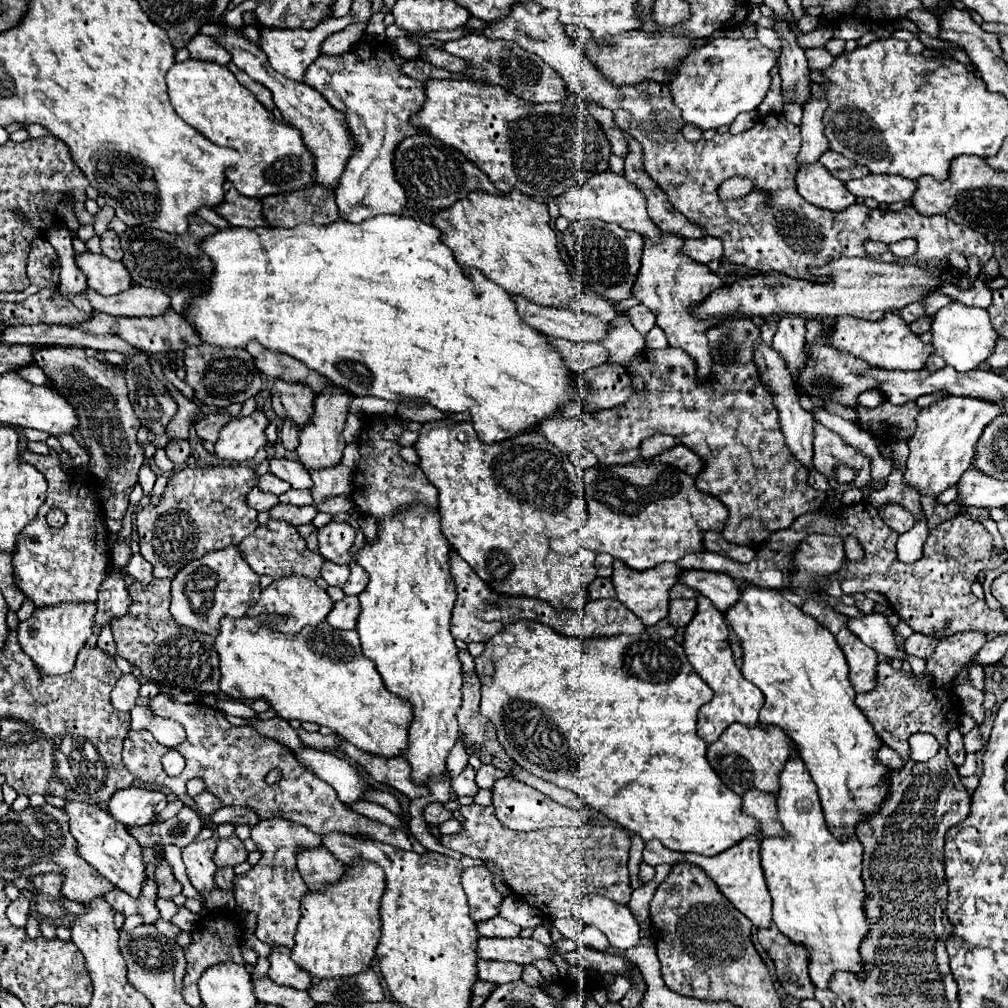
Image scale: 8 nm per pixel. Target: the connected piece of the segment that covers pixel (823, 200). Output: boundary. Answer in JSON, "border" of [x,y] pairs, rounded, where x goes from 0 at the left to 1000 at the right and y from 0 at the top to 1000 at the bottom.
{"border":[[[803,163],[791,171],[791,190],[811,206],[836,210],[848,202],[848,194],[814,163]]]}

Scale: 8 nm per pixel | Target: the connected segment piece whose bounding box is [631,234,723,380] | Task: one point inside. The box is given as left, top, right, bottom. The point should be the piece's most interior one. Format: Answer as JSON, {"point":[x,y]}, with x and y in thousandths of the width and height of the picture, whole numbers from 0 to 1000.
{"point":[663,280]}

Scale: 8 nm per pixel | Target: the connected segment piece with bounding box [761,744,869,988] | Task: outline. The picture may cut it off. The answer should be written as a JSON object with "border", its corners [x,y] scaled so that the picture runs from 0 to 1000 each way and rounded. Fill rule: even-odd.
{"border":[[[787,738],[787,746],[779,756],[773,768],[773,786],[771,786],[771,802],[773,813],[779,821],[779,829],[755,833],[755,859],[759,865],[759,873],[767,891],[767,915],[771,921],[783,929],[791,937],[799,937],[805,944],[803,966],[811,980],[820,980],[820,974],[828,962],[844,962],[854,964],[854,948],[852,937],[854,931],[862,925],[862,919],[856,909],[856,891],[858,881],[854,875],[854,835],[840,833],[840,837],[832,837],[824,825],[820,825],[820,817],[816,813],[816,802],[813,802],[813,790],[809,786],[809,776],[801,770],[801,762],[795,756],[793,744]]]}

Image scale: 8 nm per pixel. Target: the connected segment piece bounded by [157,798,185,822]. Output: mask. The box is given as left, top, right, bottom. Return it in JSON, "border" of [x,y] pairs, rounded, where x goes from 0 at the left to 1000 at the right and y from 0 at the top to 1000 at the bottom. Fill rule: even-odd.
{"border":[[[168,792],[168,796],[166,796],[164,804],[156,808],[156,813],[158,813],[158,815],[162,815],[162,813],[172,812],[172,810],[182,802],[182,798],[184,798],[184,796],[182,796],[182,794],[178,794],[178,792]]]}

